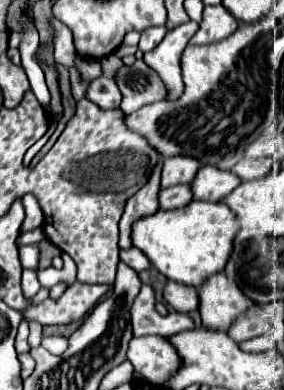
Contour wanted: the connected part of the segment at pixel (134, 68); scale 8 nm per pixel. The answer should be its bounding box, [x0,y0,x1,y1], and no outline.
[114,60,166,114]

